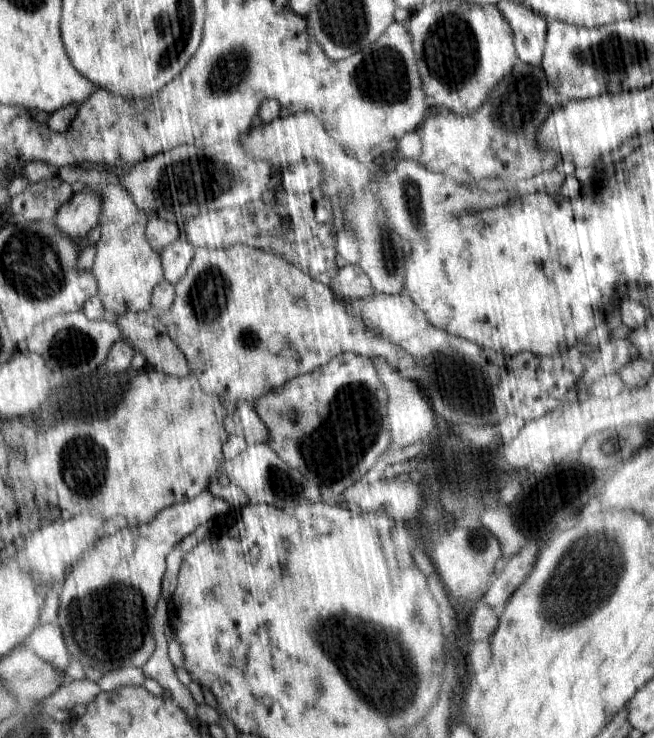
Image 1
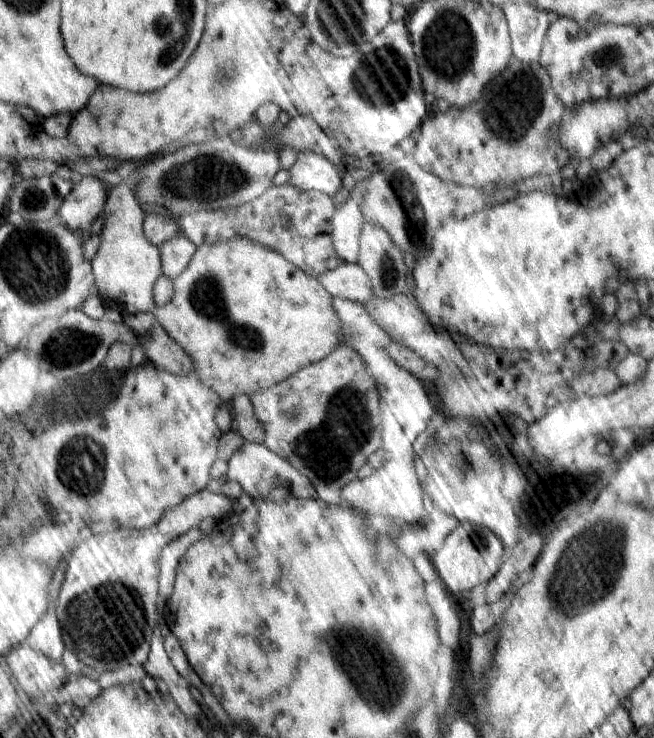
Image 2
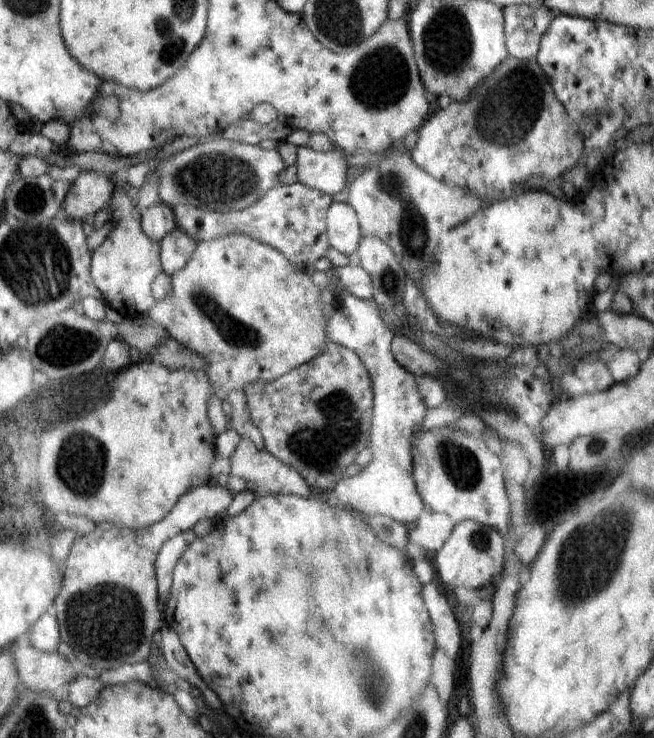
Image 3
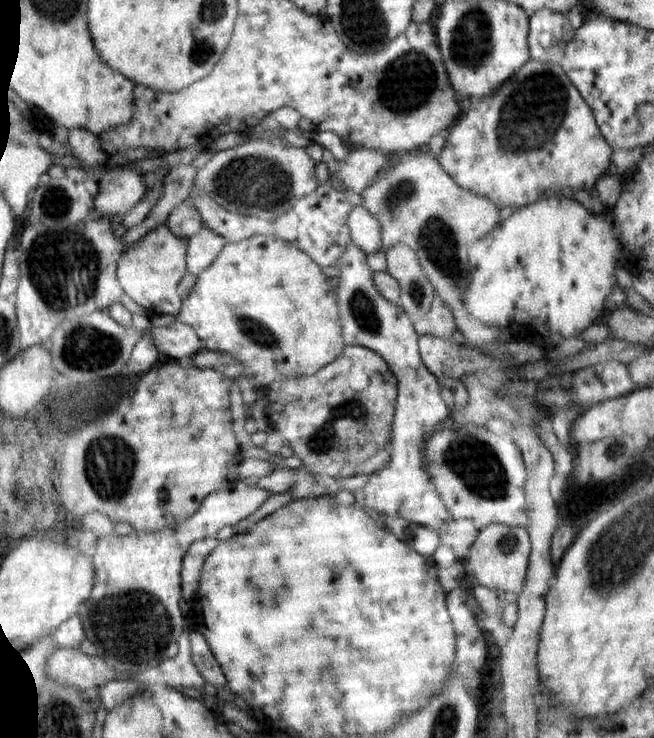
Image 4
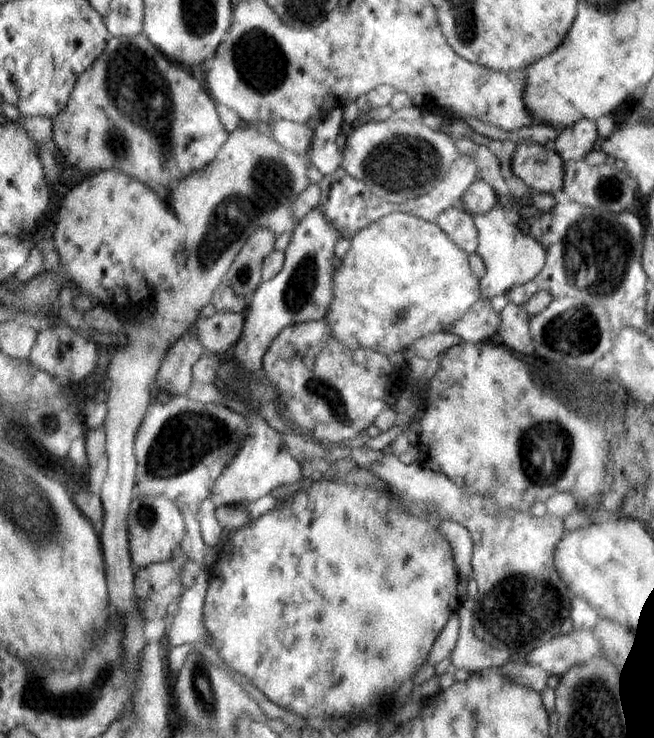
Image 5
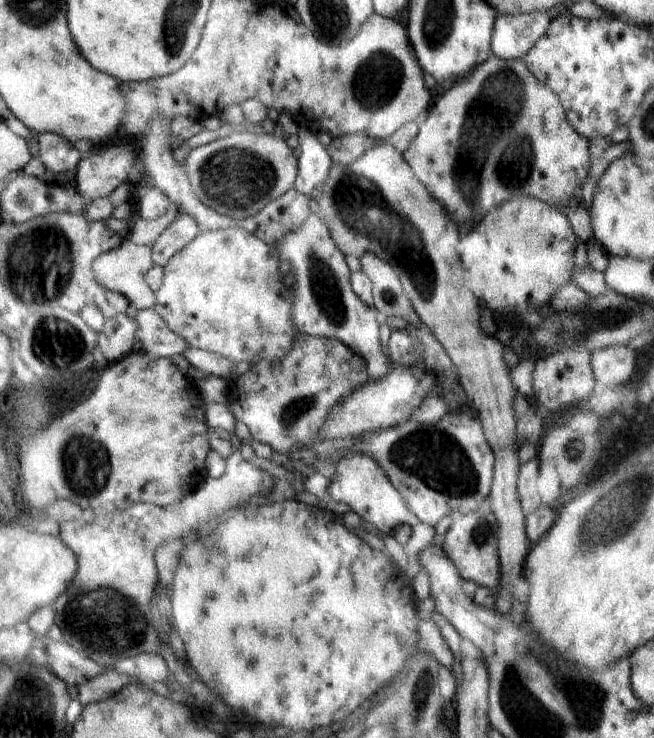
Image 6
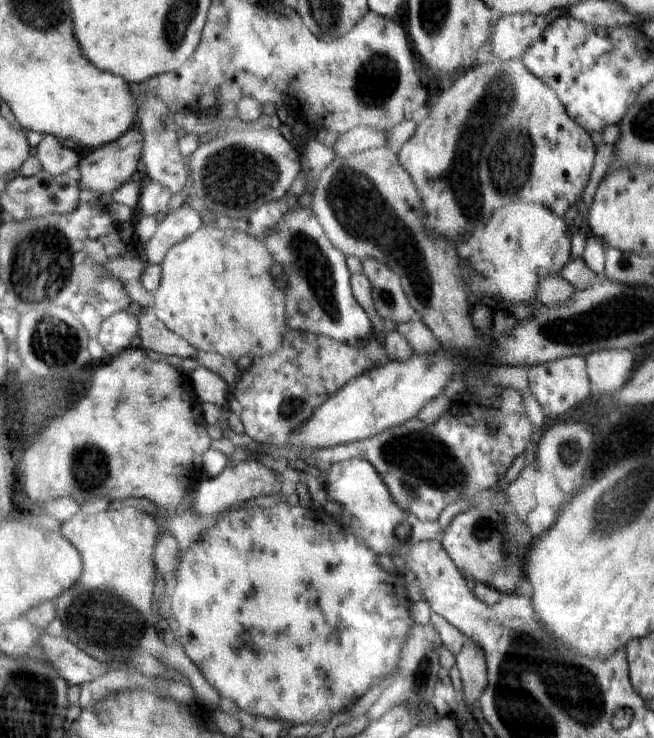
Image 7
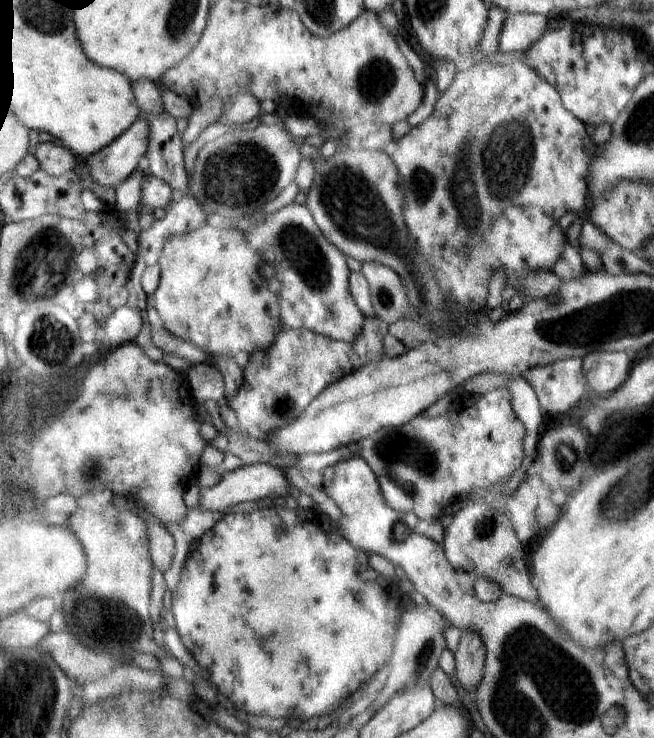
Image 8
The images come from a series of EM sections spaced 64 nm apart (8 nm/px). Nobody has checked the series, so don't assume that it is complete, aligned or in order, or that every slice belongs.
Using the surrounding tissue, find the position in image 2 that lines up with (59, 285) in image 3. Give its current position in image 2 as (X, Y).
(59, 285)

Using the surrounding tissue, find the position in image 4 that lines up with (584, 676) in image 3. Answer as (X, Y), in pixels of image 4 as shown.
(611, 680)

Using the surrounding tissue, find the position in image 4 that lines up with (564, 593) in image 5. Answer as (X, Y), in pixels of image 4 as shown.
(88, 608)

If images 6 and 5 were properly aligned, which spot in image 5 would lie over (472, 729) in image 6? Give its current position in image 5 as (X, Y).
(150, 708)

